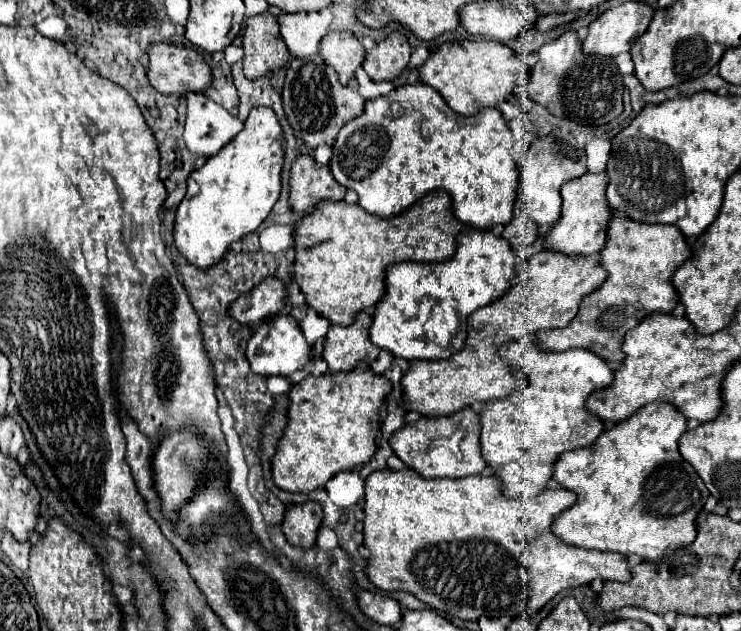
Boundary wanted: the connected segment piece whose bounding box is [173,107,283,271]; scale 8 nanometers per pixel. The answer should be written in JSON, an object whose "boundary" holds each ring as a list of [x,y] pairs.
{"boundary":[[[255,107],[231,143],[187,177],[187,193],[177,209],[173,237],[179,253],[193,267],[203,271],[215,267],[235,241],[253,233],[269,215],[281,191],[283,149],[279,139],[281,125],[275,113]]]}

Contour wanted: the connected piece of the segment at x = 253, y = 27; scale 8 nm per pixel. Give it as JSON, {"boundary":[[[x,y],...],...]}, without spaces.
{"boundary":[[[259,13],[247,19],[243,33],[243,73],[247,79],[257,79],[267,71],[279,69],[289,61],[287,47],[281,39],[277,17]]]}

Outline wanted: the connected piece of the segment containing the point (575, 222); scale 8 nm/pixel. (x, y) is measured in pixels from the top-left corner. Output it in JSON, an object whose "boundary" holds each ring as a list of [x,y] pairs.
{"boundary":[[[585,173],[579,179],[567,181],[561,187],[561,217],[551,227],[549,233],[541,235],[541,247],[547,253],[563,253],[569,257],[585,257],[589,261],[597,261],[599,251],[605,245],[605,227],[611,219],[611,207],[605,199],[607,173]]]}

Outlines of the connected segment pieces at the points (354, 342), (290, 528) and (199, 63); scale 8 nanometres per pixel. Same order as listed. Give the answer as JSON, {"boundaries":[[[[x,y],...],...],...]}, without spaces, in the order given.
{"boundaries":[[[[365,311],[357,313],[355,321],[347,327],[331,325],[323,343],[323,359],[329,371],[351,371],[359,361],[371,363],[379,355],[379,347],[369,341],[371,315]]],[[[307,501],[287,509],[283,533],[293,547],[311,549],[317,541],[321,525],[323,525],[323,507],[317,501]]],[[[151,43],[147,49],[149,55],[149,65],[147,65],[147,77],[149,83],[159,91],[159,93],[173,93],[173,95],[183,95],[187,91],[201,93],[209,83],[211,83],[211,73],[209,67],[203,63],[203,59],[197,55],[195,49],[185,49],[173,43]]]]}

